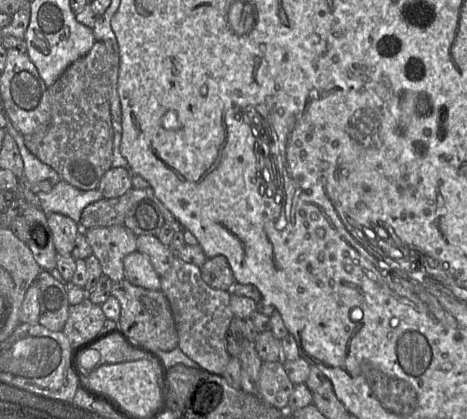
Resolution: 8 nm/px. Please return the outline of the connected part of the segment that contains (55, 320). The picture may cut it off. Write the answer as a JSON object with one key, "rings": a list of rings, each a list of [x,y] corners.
{"rings":[[[41,270],[36,282],[39,289],[39,323],[51,331],[62,331],[69,311],[66,282],[57,280],[50,271]]]}

